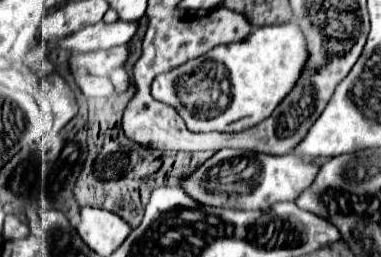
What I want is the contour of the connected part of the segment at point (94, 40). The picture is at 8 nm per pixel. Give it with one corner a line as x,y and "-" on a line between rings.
114,21
114,23
96,23
88,25
82,31
66,37
60,41
60,47
68,51
96,51
96,49
108,49
116,45
126,45
138,31
138,21

